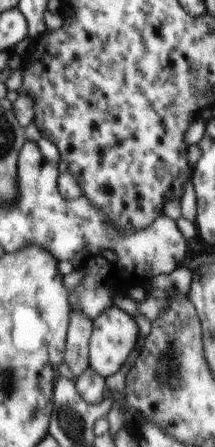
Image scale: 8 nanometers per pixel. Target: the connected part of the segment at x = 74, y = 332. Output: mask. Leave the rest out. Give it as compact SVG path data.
M73 311L72 322L69 323L68 350L65 351L65 363L71 369L74 380L79 379L90 368L89 365L89 340L93 331L93 322L87 319L81 311Z

